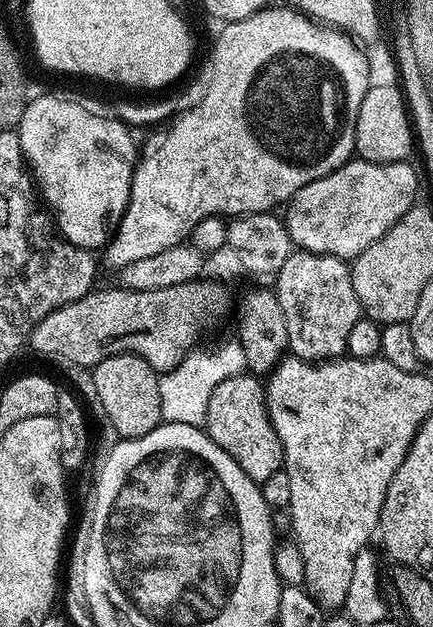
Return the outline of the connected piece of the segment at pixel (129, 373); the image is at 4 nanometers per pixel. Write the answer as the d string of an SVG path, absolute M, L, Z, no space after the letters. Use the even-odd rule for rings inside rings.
M118 354L101 360L90 371L95 385L95 398L107 422L119 433L120 439L140 438L153 432L163 422L161 416L160 375L141 356Z

